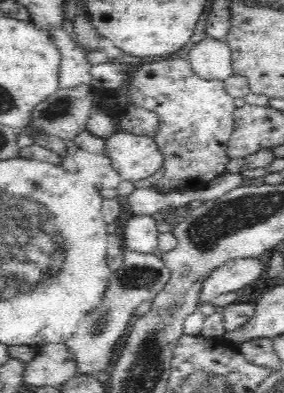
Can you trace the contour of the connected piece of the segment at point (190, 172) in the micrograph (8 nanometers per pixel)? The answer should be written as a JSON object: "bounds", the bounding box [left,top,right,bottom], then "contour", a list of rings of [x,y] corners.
{"bounds":[124,58,234,193],"contour":[[[182,58],[163,60],[163,62],[142,63],[136,65],[131,78],[124,84],[136,107],[158,114],[159,124],[154,136],[163,155],[162,167],[148,179],[137,181],[135,188],[154,188],[159,193],[206,186],[226,173],[225,164],[232,158],[227,154],[227,144],[234,131],[234,110],[232,96],[227,94],[223,80],[207,80],[197,76],[191,63]]]}

